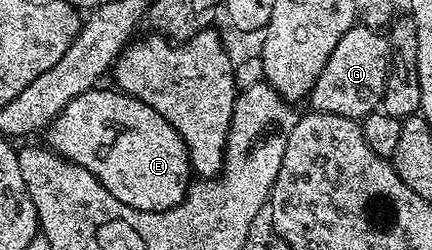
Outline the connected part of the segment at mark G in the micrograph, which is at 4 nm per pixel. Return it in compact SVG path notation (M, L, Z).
M352 33L346 35L331 54L322 79L313 93L314 106L321 111L362 121L376 114L387 94L387 77L393 62L393 48L383 33Z

